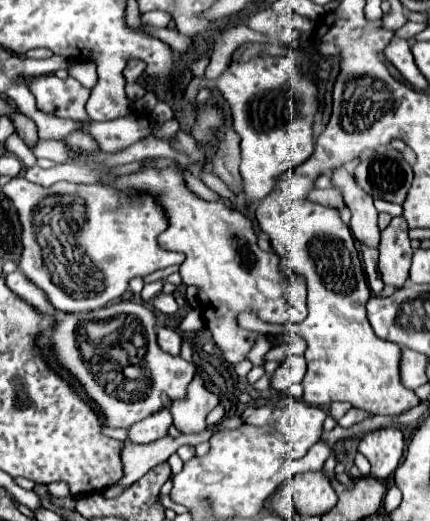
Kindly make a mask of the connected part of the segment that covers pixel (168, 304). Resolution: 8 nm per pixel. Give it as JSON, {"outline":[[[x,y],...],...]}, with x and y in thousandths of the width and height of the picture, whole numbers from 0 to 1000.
{"outline":[[[365,562],[356,574],[351,574],[351,585],[365,593],[365,597],[374,597],[374,601],[384,601],[384,605],[402,605],[407,597],[412,597],[412,582],[407,582],[407,570],[398,566],[398,562]]]}

